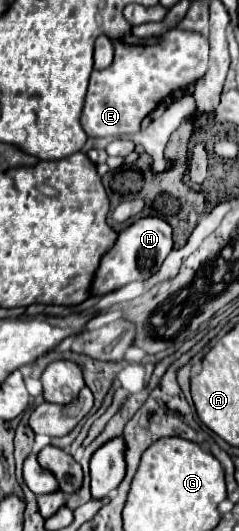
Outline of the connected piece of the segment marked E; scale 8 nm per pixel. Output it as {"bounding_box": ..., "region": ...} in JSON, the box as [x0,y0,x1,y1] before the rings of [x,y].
{"bounding_box":[82,29,209,137],"region":[[[168,29],[162,35],[136,39],[132,35],[112,39],[114,61],[110,67],[90,75],[86,103],[82,109],[82,129],[88,137],[122,137],[136,133],[140,121],[152,113],[164,97],[186,89],[206,73],[209,63],[208,37],[186,29]]]}

